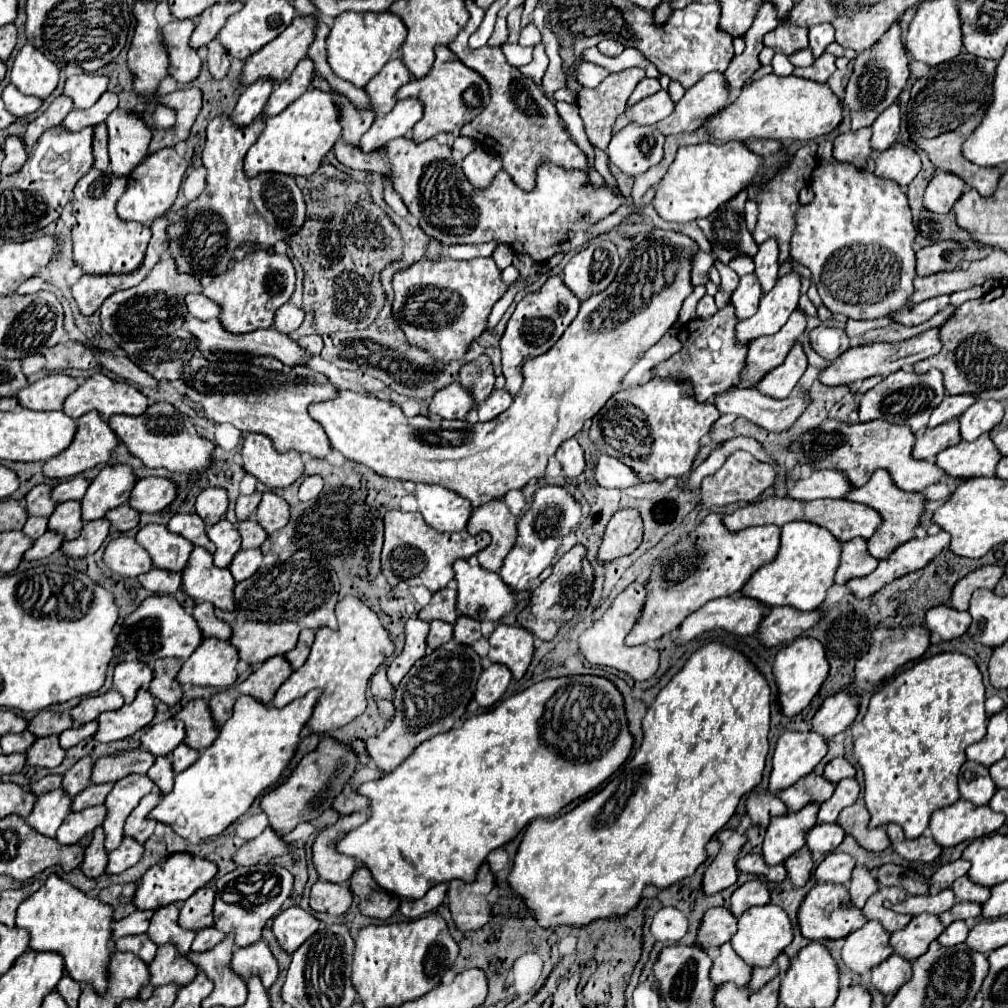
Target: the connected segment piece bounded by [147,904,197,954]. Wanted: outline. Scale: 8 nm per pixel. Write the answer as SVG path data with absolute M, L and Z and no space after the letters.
M179 904L163 906L163 910L157 910L155 916L151 918L147 934L151 940L155 940L157 946L173 942L175 946L179 946L181 954L187 954L197 932L181 928L177 920L179 920Z

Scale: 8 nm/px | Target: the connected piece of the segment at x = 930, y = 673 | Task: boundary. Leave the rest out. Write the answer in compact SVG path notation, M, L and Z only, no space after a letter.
M943 652L925 658L887 680L881 690L871 696L863 718L865 732L853 742L853 756L865 774L865 806L871 814L869 828L895 822L905 830L907 838L919 838L937 808L951 806L959 800L957 776L959 768L965 764L965 748L985 738L987 714L983 702L985 686L981 672L969 656L959 652Z

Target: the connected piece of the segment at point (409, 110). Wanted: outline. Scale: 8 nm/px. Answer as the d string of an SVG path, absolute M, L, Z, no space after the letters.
M419 98L399 100L389 114L375 118L373 126L361 138L361 150L371 152L395 138L405 136L421 120L423 110L425 108Z

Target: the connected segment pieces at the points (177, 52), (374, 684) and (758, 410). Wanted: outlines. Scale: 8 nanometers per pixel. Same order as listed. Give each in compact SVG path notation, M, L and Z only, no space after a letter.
M191 18L187 20L173 20L161 28L165 44L169 46L169 74L181 82L189 84L197 78L201 68L201 58L195 48L189 46L189 38L195 30L195 22Z
M381 668L381 670L371 678L371 692L373 692L373 696L391 700L393 690L395 690L393 684L391 684L391 682L387 680L387 676L385 676L385 668Z
M737 386L715 396L715 406L721 414L743 416L775 434L789 430L807 408L807 404L809 396L791 394L789 398L775 400L757 392L755 388Z

